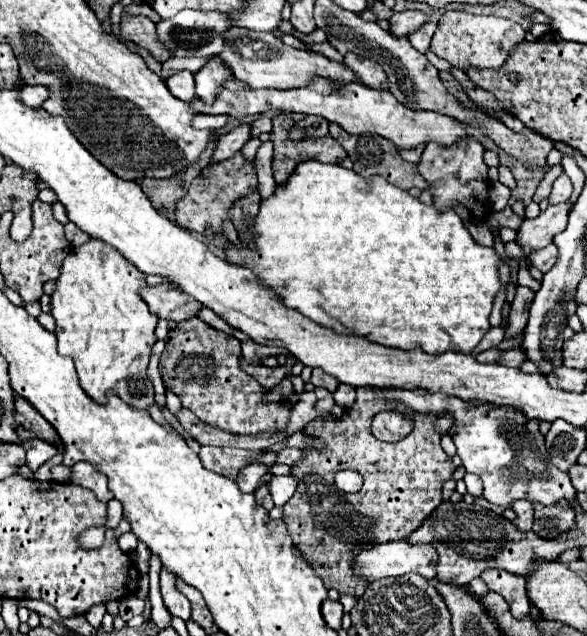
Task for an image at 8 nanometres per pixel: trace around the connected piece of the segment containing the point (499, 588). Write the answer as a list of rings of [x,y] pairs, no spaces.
[[[491,568],[491,570],[483,572],[481,578],[493,592],[501,594],[507,600],[509,610],[515,618],[521,620],[521,618],[529,616],[531,602],[529,602],[527,592],[525,592],[525,578],[523,576],[515,576],[515,574]]]

